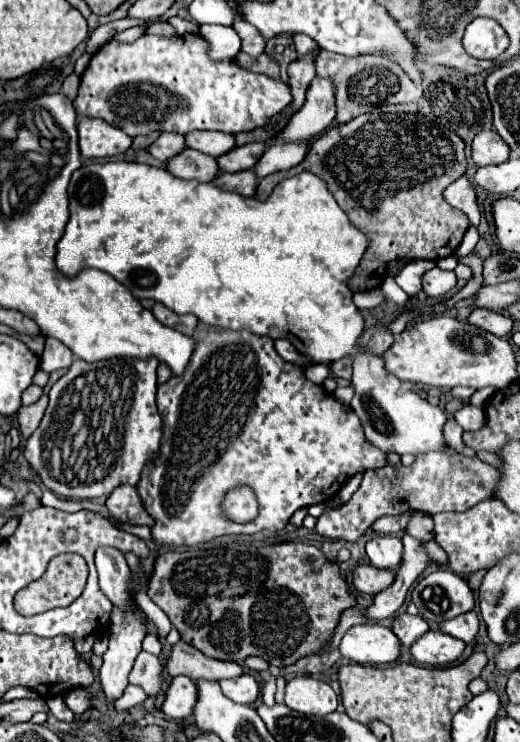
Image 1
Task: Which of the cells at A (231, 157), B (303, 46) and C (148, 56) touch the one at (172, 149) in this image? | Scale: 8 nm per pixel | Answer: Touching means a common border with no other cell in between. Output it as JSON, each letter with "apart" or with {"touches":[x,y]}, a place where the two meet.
{"A":"apart","B":"apart","C":{"touches":[172,132]}}

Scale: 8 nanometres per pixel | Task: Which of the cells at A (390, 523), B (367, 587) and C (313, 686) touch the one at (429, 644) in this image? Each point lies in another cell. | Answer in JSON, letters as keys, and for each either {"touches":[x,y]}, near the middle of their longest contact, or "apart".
{"A":"apart","B":"apart","C":"apart"}

